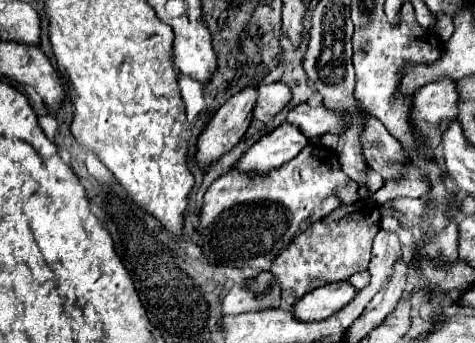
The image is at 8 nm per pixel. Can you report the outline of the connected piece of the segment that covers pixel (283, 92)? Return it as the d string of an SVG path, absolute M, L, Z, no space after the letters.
M260 83L256 87L256 93L258 93L258 99L254 103L254 109L252 109L252 117L254 119L260 119L264 123L268 123L288 101L290 101L290 89L288 85L284 83Z

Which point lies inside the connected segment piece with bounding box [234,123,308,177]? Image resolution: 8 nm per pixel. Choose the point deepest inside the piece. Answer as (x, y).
(275, 148)

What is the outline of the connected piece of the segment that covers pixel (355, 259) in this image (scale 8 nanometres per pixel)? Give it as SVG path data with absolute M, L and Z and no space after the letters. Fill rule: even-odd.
M364 199L354 205L340 205L332 217L316 221L312 229L300 233L288 249L284 249L272 263L272 273L282 285L282 297L288 305L294 305L304 293L310 293L316 287L322 287L332 281L344 281L354 273L366 271L372 257L372 241L380 229L380 211L372 199ZM376 211L376 227L374 227Z

